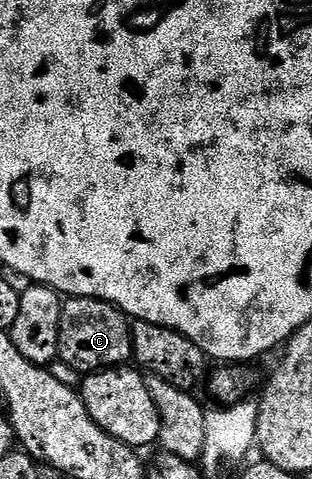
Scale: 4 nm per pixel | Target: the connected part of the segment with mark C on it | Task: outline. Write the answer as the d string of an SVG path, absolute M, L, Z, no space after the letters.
M68 297L63 300L62 321L60 322L60 354L59 362L70 365L78 373L91 373L93 371L102 371L109 367L118 367L127 364L132 359L132 323L129 316L125 315L119 307L112 303L107 303L105 299L91 299L90 297Z

